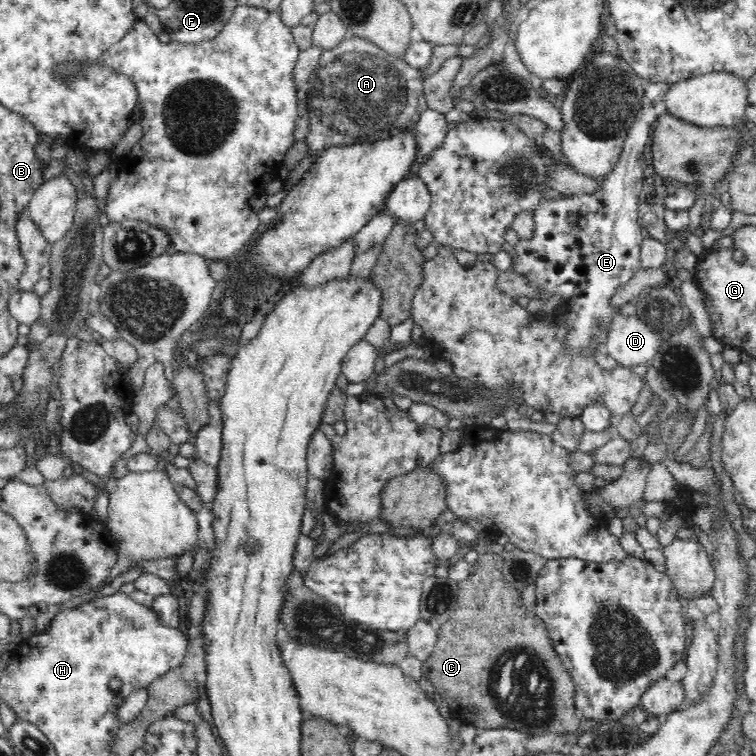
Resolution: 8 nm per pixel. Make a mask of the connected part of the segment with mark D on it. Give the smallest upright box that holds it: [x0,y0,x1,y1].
[602,311,664,367]

